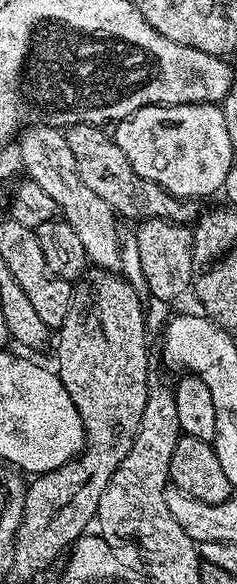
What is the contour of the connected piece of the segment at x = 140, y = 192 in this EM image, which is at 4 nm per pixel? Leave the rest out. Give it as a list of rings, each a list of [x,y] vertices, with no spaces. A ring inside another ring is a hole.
[[[73,124],[66,135],[70,142],[70,151],[74,154],[74,162],[78,162],[78,174],[102,202],[112,207],[117,217],[133,222],[142,220],[173,220],[175,224],[191,225],[197,219],[198,206],[196,200],[181,200],[171,196],[165,188],[142,178],[130,166],[126,154],[116,144],[111,135],[104,133],[103,127],[95,124]]]

